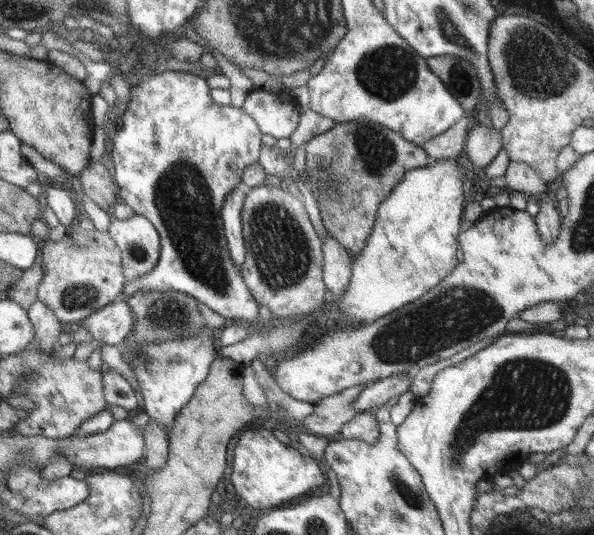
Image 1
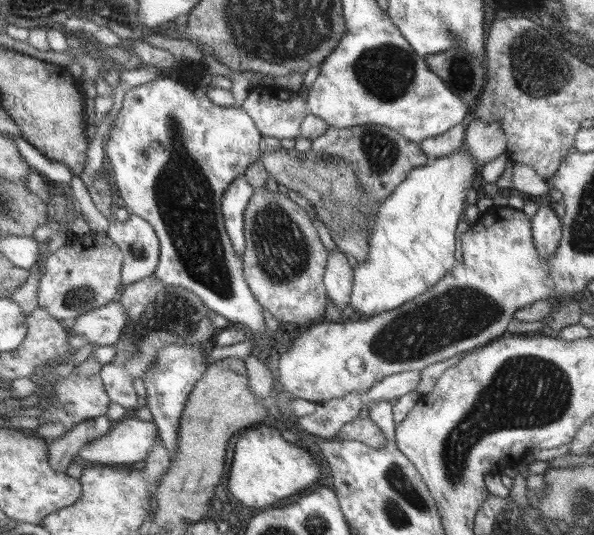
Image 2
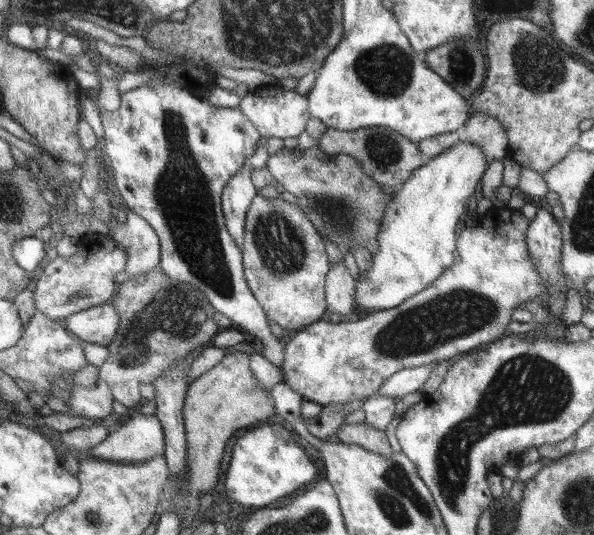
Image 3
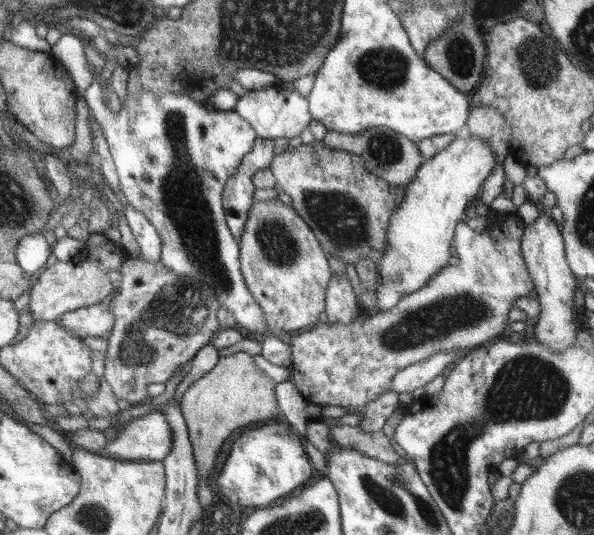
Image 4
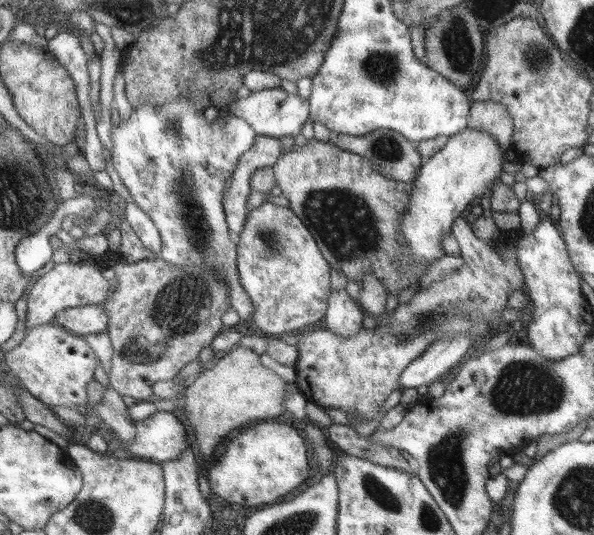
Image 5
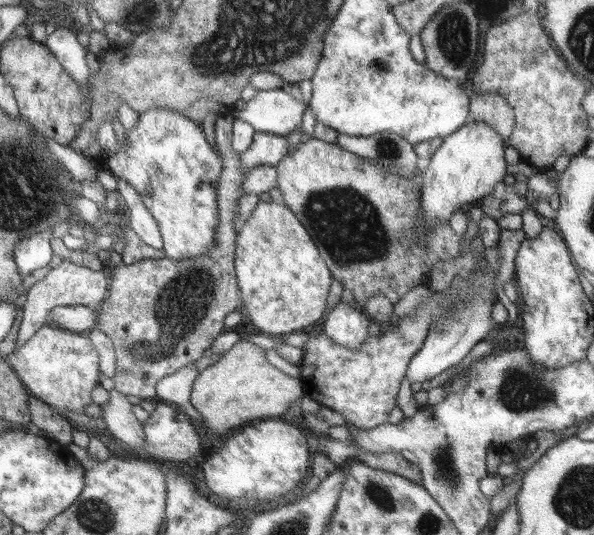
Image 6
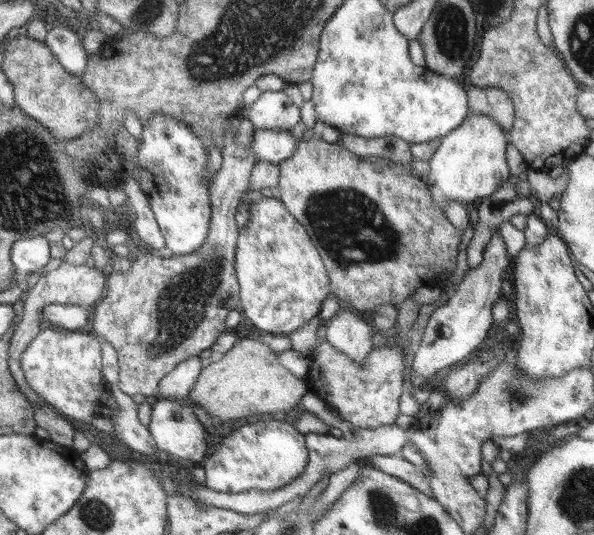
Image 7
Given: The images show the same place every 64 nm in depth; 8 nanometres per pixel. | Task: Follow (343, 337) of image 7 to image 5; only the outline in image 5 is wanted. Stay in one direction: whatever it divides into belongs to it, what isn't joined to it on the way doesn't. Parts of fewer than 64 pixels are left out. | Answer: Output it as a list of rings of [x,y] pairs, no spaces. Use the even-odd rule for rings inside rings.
[[[346,289],[330,294],[329,310],[323,327],[338,337],[352,337],[363,328],[364,312],[356,300],[351,299]]]

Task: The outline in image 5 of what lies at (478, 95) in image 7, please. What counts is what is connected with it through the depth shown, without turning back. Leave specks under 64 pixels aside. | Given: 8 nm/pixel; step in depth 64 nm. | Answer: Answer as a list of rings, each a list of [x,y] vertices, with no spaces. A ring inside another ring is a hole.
[[[492,100],[473,102],[469,114],[471,121],[468,129],[488,131],[499,142],[503,151],[511,148],[514,123],[506,106]]]

